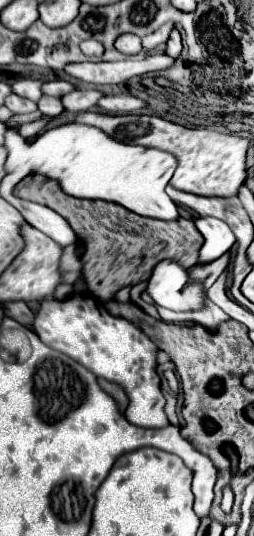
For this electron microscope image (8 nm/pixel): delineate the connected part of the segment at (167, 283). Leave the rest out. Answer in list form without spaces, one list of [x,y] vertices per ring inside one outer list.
[[[160,261],[148,279],[148,295],[152,301],[164,301],[166,309],[172,311],[194,311],[204,303],[204,295],[198,285],[184,289],[188,281],[188,271],[176,261]]]

